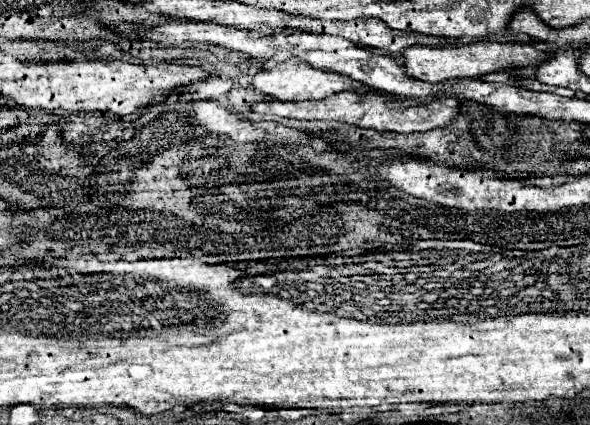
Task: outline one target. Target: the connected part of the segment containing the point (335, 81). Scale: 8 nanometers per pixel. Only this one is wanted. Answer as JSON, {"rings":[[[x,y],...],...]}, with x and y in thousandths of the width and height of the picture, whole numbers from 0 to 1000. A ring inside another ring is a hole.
{"rings":[[[490,139],[483,148],[466,153],[463,162],[439,167],[429,181],[429,205],[432,205],[432,214],[456,224],[469,238],[520,238],[520,233],[547,233],[547,228],[558,228],[575,214],[592,214],[592,209],[598,209],[598,191],[595,191],[595,181],[581,181],[575,172],[537,167],[507,139]]]}

